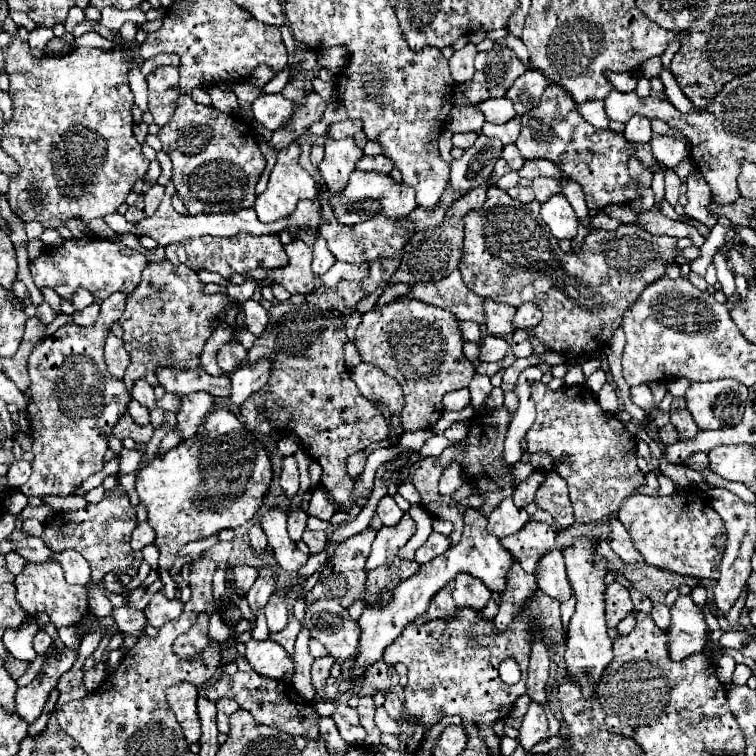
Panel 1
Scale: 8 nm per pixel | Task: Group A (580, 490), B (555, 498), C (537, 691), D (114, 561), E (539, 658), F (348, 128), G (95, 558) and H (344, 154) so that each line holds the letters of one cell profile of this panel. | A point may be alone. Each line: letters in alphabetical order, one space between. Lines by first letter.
A
B
C E
D G
F
H

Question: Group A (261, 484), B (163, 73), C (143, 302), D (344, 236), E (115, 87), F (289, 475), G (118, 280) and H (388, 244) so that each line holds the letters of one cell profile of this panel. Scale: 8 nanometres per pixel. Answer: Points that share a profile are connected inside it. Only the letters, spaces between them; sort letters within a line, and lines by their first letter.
A
B
C
D H
E
F
G

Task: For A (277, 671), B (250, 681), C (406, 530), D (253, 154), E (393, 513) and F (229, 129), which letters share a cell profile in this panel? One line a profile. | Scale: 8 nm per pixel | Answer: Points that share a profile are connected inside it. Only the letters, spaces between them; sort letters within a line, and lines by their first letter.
A
B
C
D F
E

